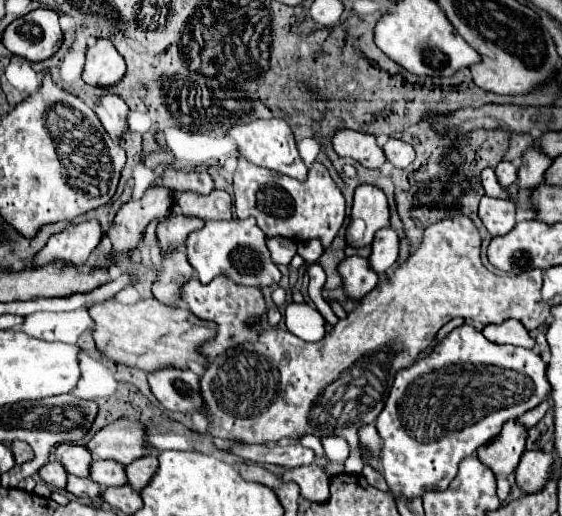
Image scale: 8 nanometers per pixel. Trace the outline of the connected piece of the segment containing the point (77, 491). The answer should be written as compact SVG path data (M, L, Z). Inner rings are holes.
M69 476L67 482L67 492L71 492L73 496L87 496L91 500L101 496L101 486L97 482L93 482L91 478L77 478L77 476Z

